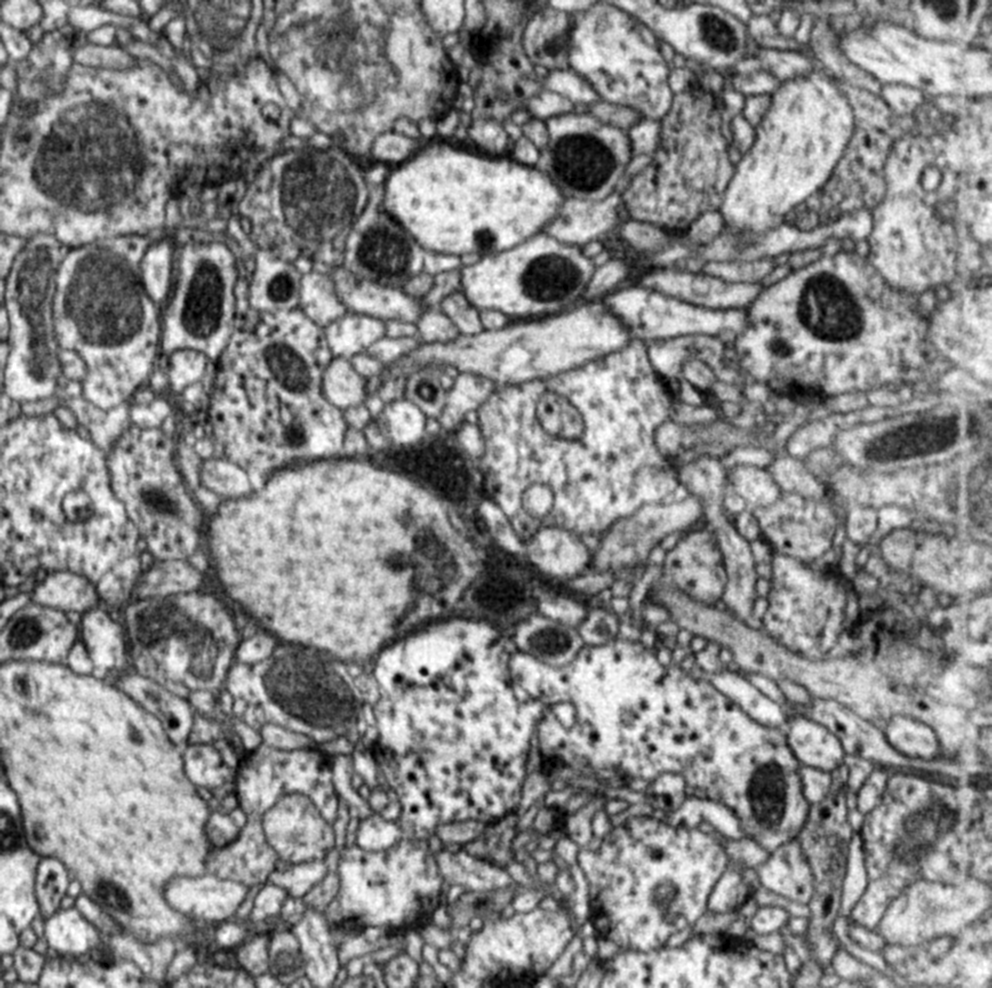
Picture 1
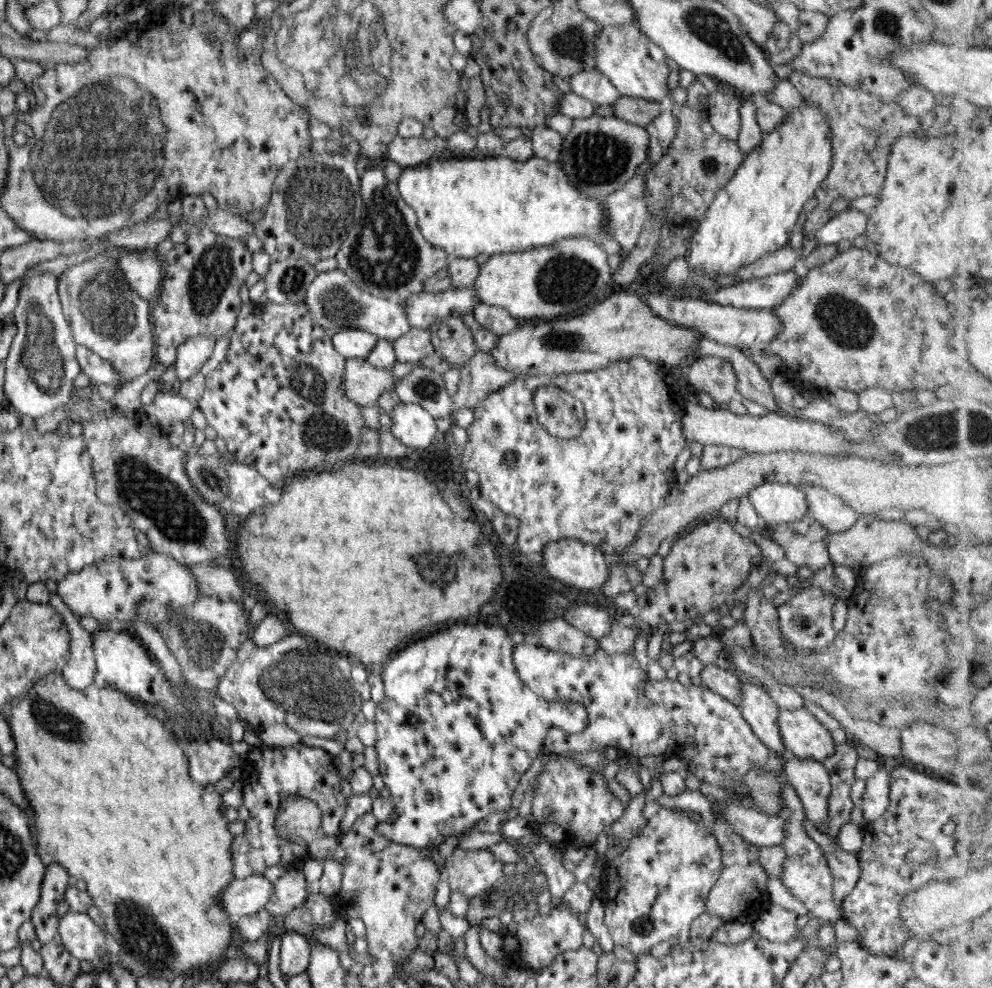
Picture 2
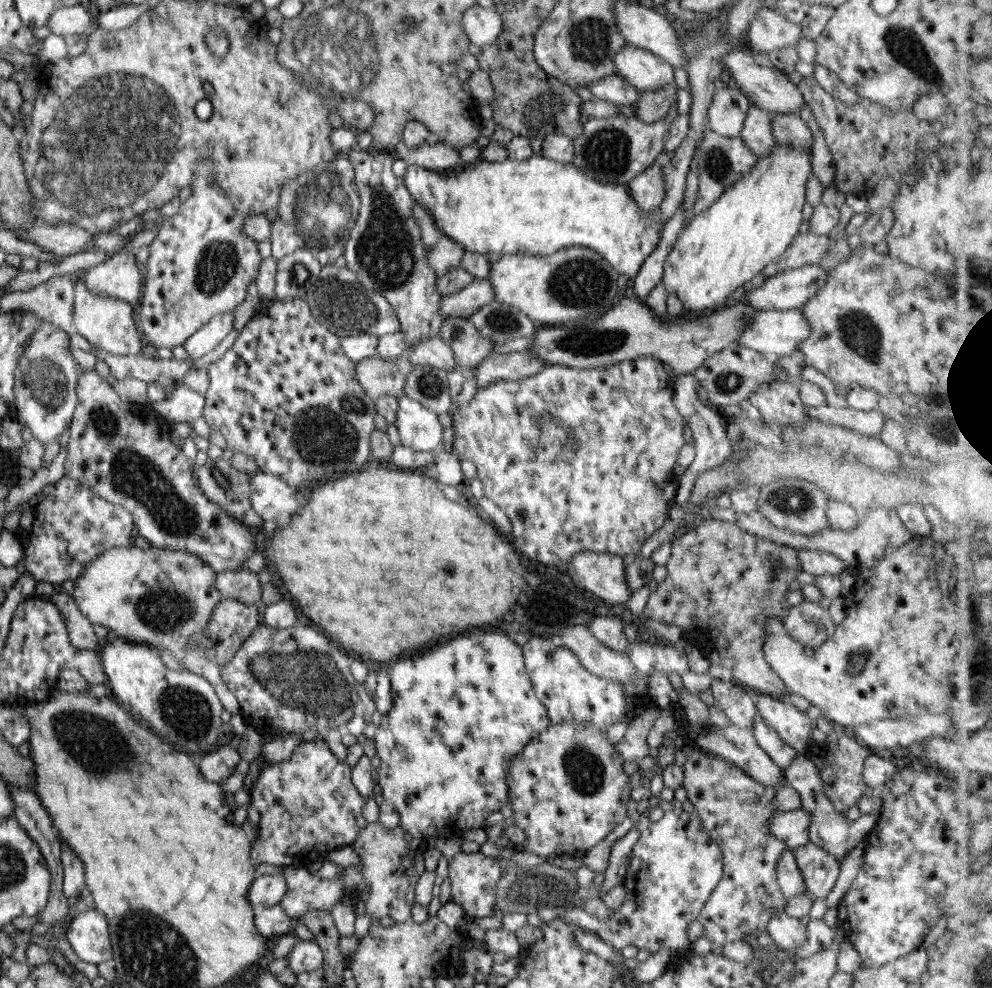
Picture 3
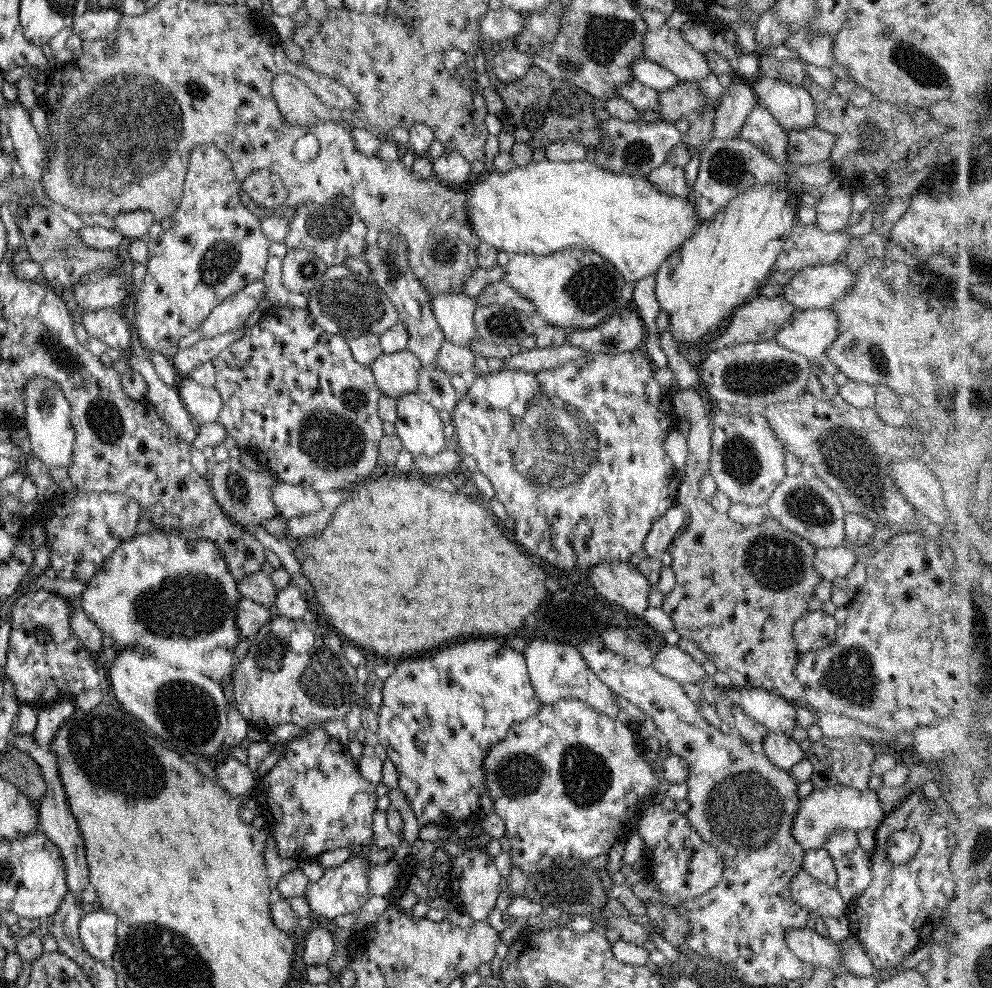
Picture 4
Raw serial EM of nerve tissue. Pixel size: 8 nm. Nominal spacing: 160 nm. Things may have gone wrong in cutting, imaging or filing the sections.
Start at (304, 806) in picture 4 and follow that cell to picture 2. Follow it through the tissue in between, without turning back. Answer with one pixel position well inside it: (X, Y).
(270, 775)

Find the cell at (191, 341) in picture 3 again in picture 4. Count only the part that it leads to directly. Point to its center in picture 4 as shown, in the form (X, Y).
(232, 314)

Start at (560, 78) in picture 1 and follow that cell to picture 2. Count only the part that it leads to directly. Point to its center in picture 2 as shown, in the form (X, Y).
(591, 85)

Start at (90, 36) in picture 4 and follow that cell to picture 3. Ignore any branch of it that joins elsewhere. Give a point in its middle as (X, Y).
(72, 20)

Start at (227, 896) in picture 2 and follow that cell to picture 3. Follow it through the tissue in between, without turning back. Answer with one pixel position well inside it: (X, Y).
(266, 891)

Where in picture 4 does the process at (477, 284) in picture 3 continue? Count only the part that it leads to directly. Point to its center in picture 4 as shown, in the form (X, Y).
(500, 293)

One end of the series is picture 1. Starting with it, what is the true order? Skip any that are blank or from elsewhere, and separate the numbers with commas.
1, 2, 3, 4

